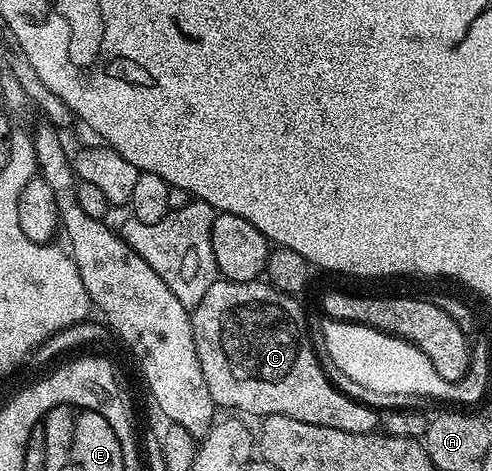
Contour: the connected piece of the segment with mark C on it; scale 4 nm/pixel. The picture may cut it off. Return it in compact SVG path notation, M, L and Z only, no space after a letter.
M215 280L212 288L204 292L200 304L193 307L192 317L194 319L194 339L196 340L196 352L200 360L200 368L204 372L204 380L208 380L208 392L212 392L212 400L215 407L226 409L226 412L243 410L246 414L279 414L288 416L292 420L304 420L304 424L320 424L320 428L336 428L340 432L356 432L357 434L373 434L379 429L380 414L375 407L366 406L363 402L357 402L354 398L349 398L344 392L340 392L328 380L324 368L318 363L318 352L314 349L312 334L306 331L306 314L298 307L297 297L281 294L280 291L271 286L265 280L257 282L227 282L225 280Z

